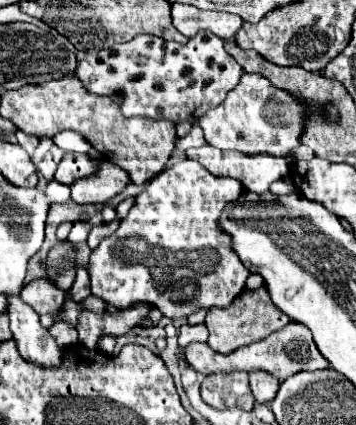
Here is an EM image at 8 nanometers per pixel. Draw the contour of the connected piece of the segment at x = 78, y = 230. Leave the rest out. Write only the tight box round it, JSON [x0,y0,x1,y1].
[67,213,103,243]

